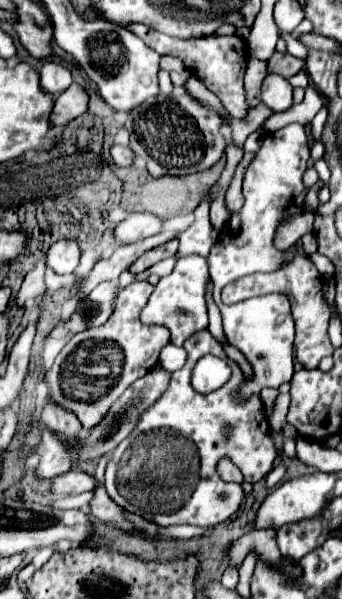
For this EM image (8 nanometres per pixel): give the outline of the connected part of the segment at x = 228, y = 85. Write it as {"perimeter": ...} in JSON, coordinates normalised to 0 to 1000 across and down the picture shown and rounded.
{"perimeter":[[[383,38],[371,42],[371,48],[383,48],[383,55],[395,55],[401,62],[412,62],[442,82],[453,82],[465,92],[506,92],[523,95],[541,112],[582,129],[605,149],[617,149],[652,172],[652,179],[664,182],[670,192],[705,199],[722,185],[716,175],[716,149],[711,149],[711,125],[722,115],[722,75],[711,65],[687,62],[687,58],[611,58],[611,62],[576,62],[576,65],[506,65],[488,58],[471,58],[453,48],[436,48],[424,42],[406,38]]]}

